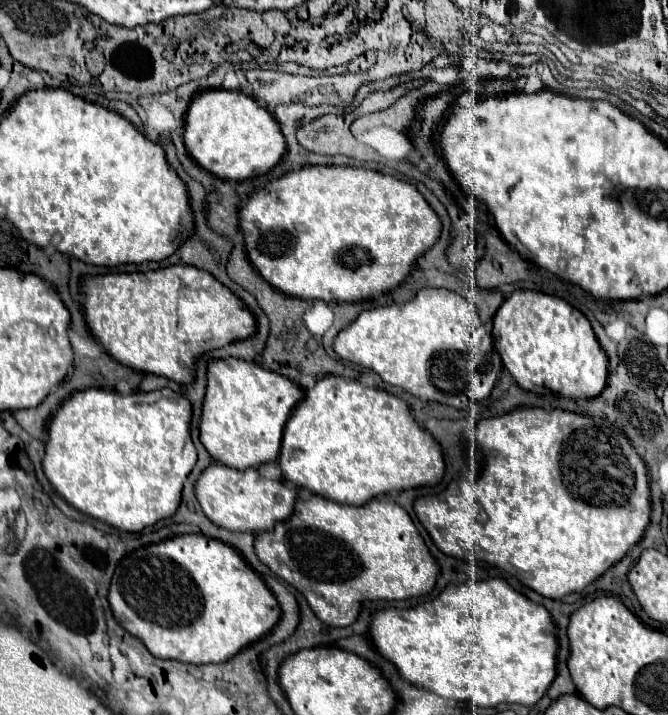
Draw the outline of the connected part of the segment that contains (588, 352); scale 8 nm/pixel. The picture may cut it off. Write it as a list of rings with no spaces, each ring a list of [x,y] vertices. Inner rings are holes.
[[[516,290],[498,308],[492,338],[504,366],[518,386],[528,392],[594,398],[606,386],[608,356],[598,344],[588,318],[562,298],[534,290]]]

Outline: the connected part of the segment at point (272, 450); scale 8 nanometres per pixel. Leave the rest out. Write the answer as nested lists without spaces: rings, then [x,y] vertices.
[[[240,358],[212,360],[202,408],[200,442],[224,466],[246,470],[274,462],[280,454],[284,426],[304,392],[292,380]]]

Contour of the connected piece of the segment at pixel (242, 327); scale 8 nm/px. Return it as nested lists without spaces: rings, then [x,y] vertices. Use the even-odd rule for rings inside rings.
[[[174,264],[154,272],[86,276],[84,310],[90,332],[124,366],[188,384],[196,376],[196,358],[226,344],[248,340],[256,332],[250,308],[224,284],[196,266]]]

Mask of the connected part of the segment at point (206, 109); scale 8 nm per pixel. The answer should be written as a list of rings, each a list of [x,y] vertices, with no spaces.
[[[206,90],[194,98],[186,114],[184,144],[190,156],[224,180],[246,180],[266,174],[286,152],[286,140],[274,116],[252,96],[238,90]]]

